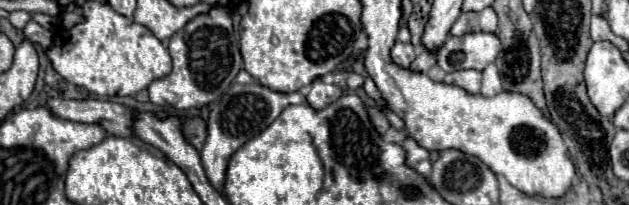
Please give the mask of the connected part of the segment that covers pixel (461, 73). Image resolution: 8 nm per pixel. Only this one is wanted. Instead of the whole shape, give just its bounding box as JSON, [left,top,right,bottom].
[444,70,482,94]

